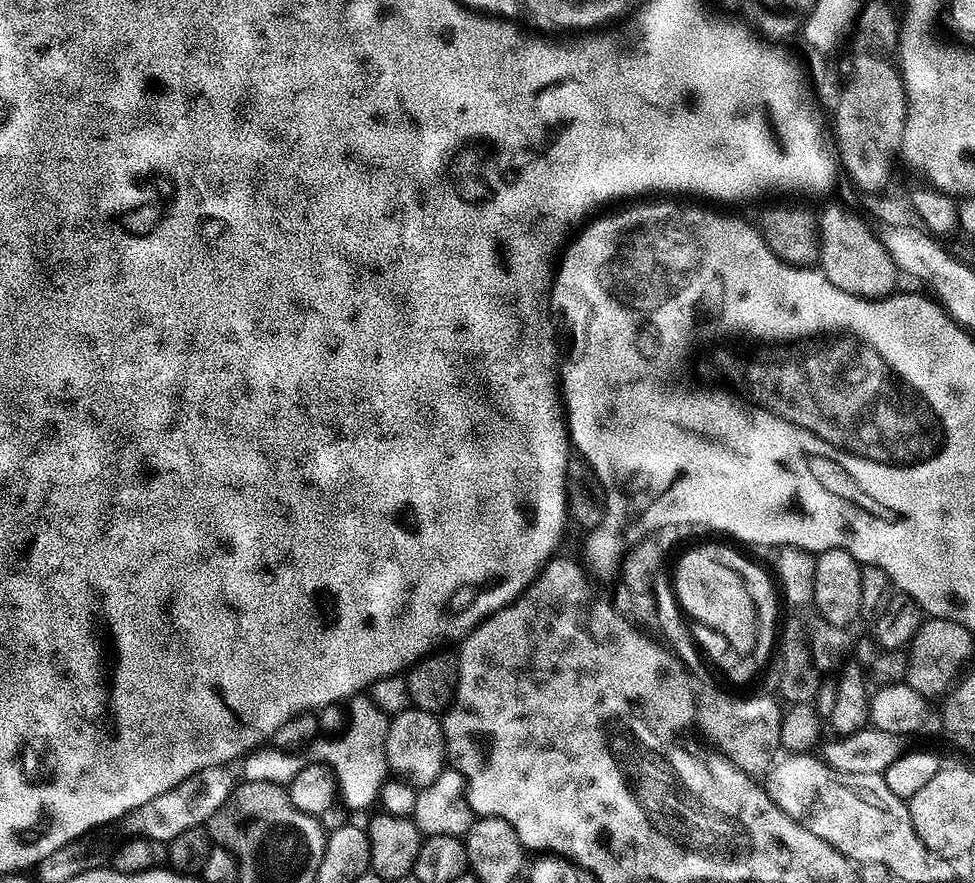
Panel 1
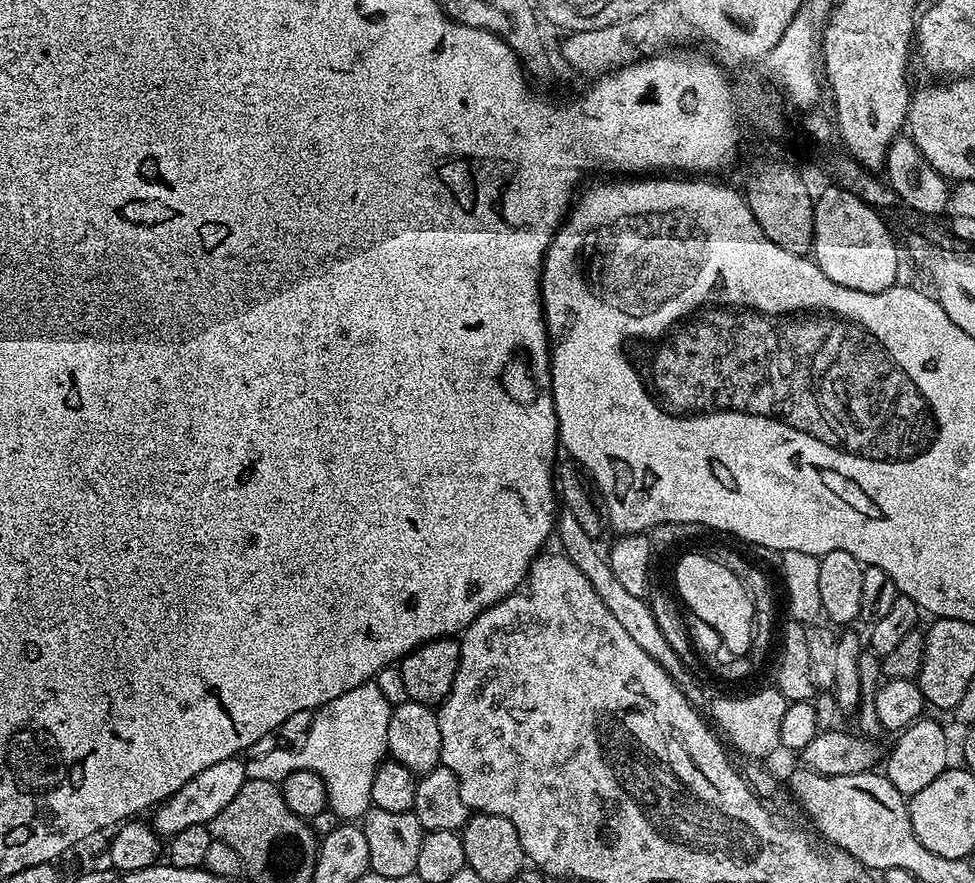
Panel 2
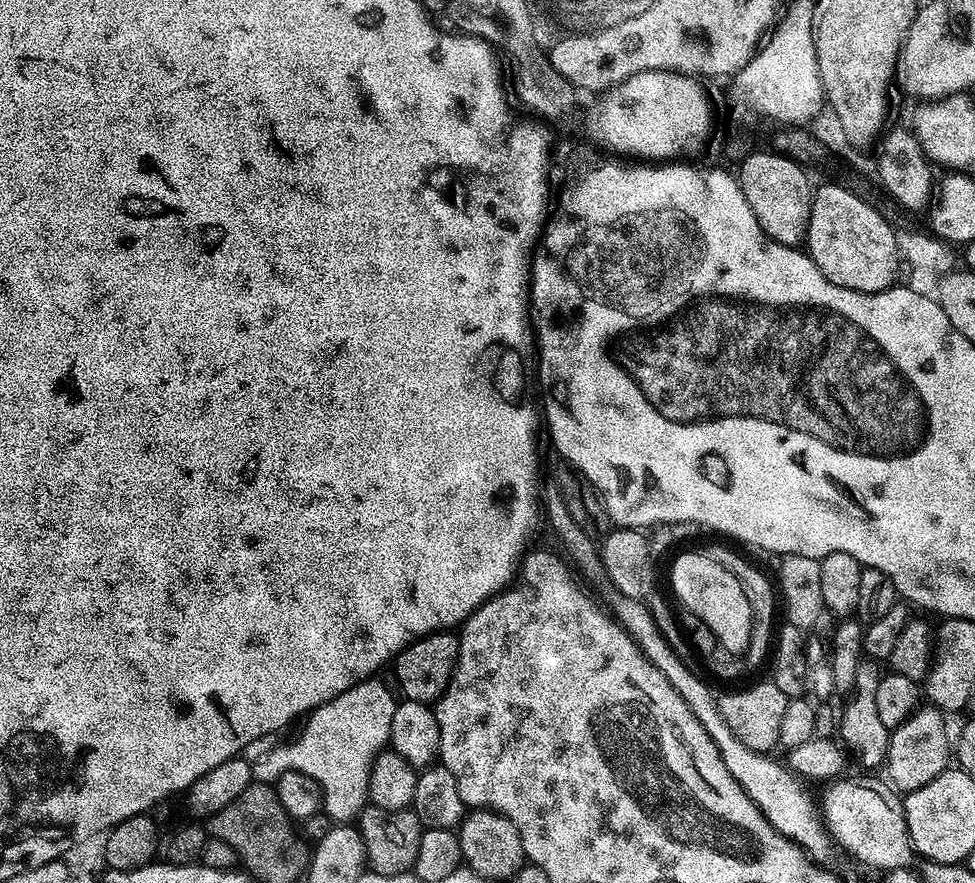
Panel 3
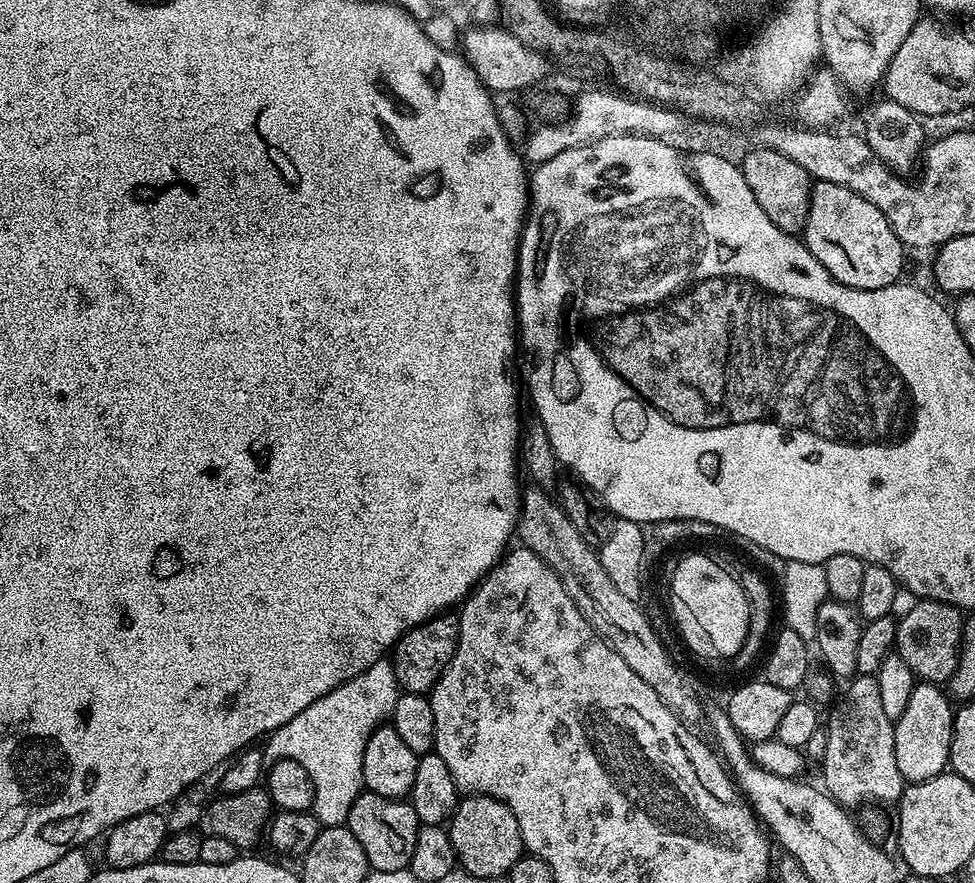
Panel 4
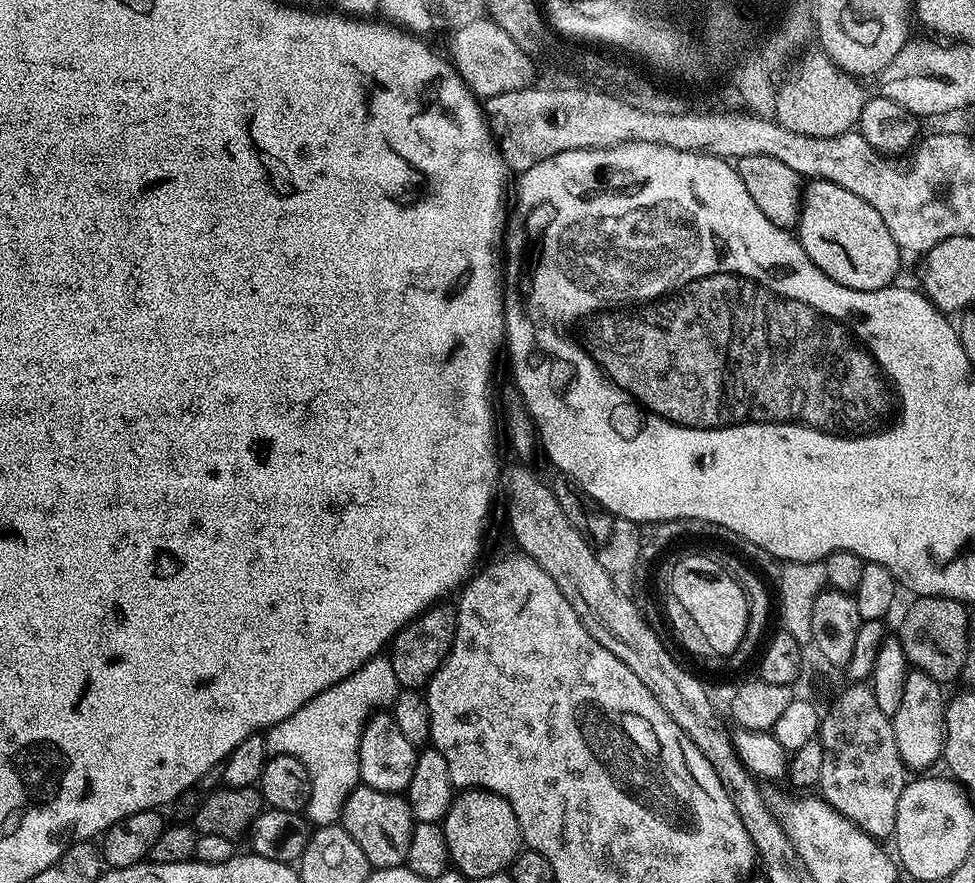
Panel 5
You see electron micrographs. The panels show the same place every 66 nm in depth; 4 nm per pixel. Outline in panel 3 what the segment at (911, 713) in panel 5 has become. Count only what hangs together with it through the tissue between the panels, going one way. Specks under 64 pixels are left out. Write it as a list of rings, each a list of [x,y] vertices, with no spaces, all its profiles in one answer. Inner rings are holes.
[[[920,706],[902,726],[891,729],[886,757],[887,779],[893,789],[907,794],[926,786],[950,764],[950,740],[945,713],[933,706]],[[926,707],[926,708],[924,708]],[[892,779],[892,780],[891,780]],[[901,788],[901,789],[900,789]]]

